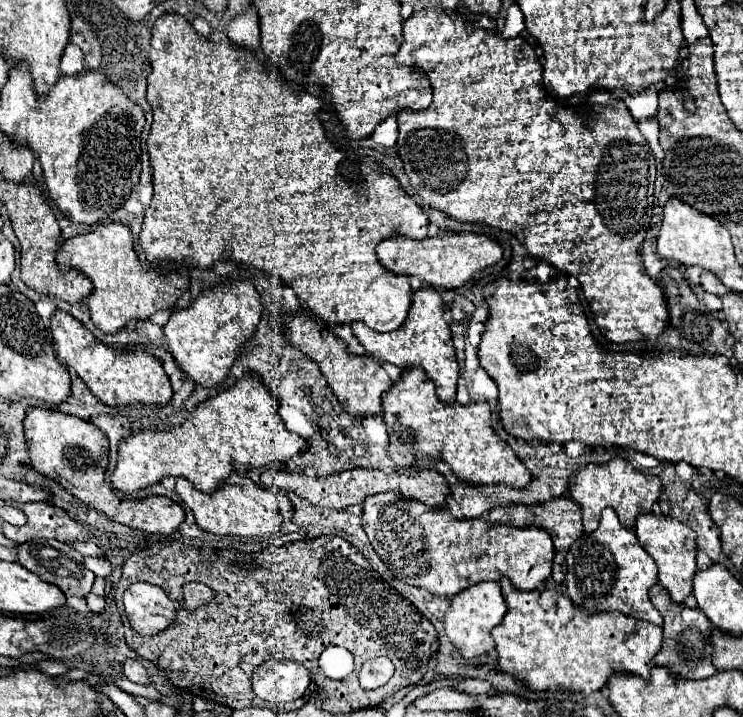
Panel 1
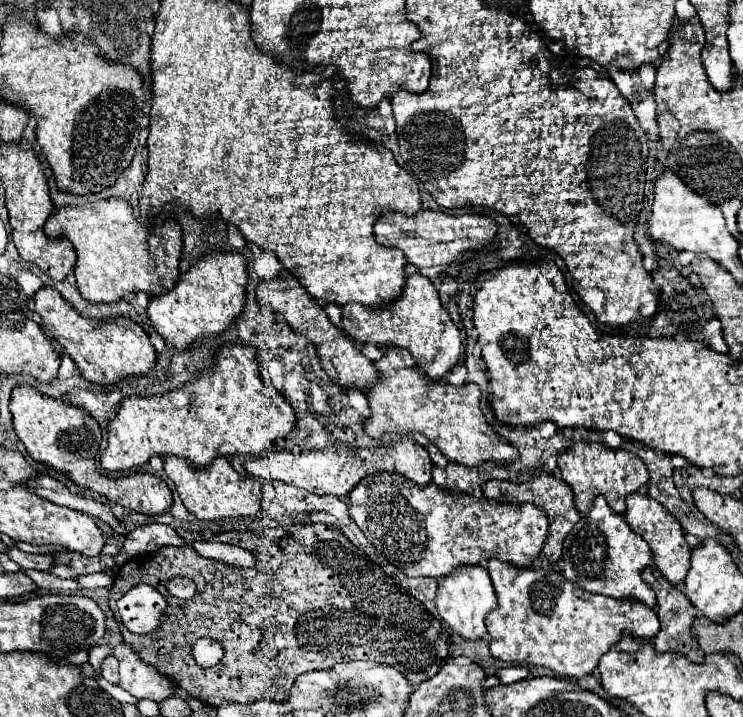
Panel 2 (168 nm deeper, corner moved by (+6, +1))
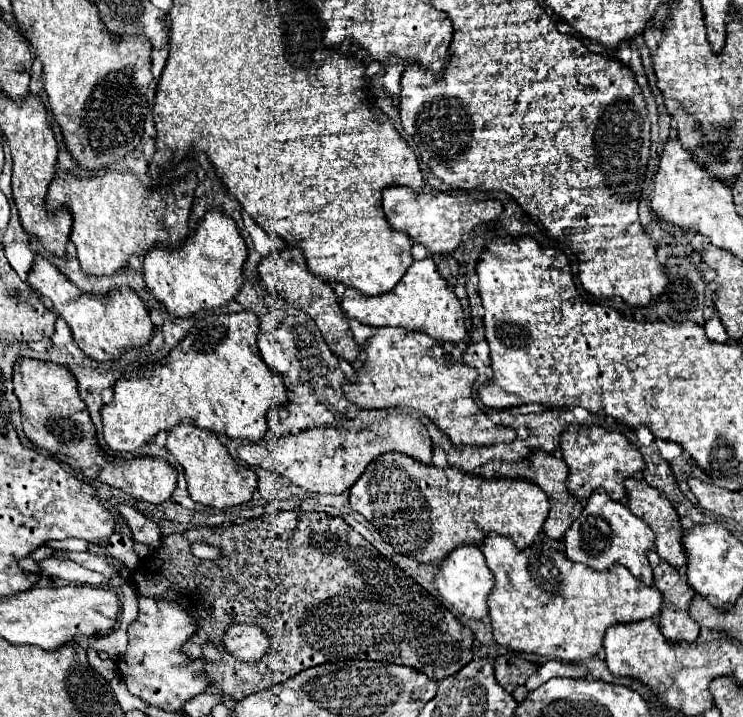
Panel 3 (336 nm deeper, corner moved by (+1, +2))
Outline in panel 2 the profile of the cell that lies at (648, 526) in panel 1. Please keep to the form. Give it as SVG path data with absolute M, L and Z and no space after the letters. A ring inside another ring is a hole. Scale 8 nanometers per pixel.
M640 492L630 494L626 498L626 504L628 504L628 510L624 514L624 520L628 522L628 526L638 536L642 536L648 542L648 546L650 546L650 550L654 554L654 564L660 570L660 574L670 584L684 582L684 578L686 578L686 574L690 570L690 554L692 554L692 550L690 550L690 546L688 546L688 542L684 538L684 530L682 530L680 522L660 502L656 502L650 496L644 496Z

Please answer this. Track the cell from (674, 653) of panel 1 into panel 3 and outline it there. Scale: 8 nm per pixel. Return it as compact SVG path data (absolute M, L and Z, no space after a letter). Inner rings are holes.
M649 551L649 563L655 575L655 587L663 595L663 605L659 613L661 633L669 641L687 641L693 643L699 637L699 625L689 617L689 601L693 589L681 577L681 573L663 561L655 551Z

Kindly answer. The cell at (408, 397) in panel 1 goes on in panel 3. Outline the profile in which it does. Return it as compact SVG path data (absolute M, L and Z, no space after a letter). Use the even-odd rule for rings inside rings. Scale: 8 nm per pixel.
M379 327L365 343L365 361L357 369L357 381L345 381L349 401L367 409L407 407L425 413L455 445L495 445L515 439L515 429L495 425L473 401L471 391L477 369L457 361L433 337L403 327Z

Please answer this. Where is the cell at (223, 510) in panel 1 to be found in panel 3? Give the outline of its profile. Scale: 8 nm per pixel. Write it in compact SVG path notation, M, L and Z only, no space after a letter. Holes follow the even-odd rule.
M181 421L167 435L169 453L181 463L187 479L189 495L195 503L203 503L217 509L227 509L251 501L257 489L257 475L251 467L239 465L231 459L227 449L221 445L217 433L197 427L193 421Z

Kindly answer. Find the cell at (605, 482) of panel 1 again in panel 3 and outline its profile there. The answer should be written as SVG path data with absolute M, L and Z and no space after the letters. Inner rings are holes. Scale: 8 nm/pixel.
M567 425L561 433L561 453L569 467L567 489L579 501L585 501L597 487L603 487L613 501L625 501L623 481L643 471L645 467L645 461L637 447L629 443L621 431L609 431L601 425Z

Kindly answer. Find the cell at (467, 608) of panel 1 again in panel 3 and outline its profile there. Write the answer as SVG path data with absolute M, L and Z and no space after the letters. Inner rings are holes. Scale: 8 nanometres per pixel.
M459 545L441 563L435 575L435 587L441 593L445 607L455 615L469 619L487 619L487 597L493 589L493 575L485 563L485 557L477 545Z

